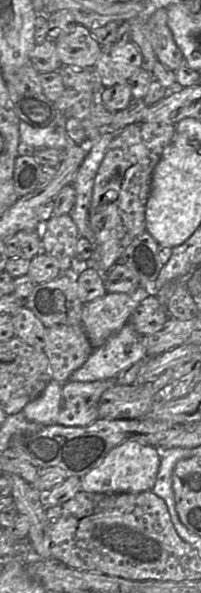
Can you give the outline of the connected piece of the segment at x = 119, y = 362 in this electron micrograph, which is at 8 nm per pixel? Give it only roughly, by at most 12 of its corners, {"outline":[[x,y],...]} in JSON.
{"outline":[[126,323],[70,380],[117,378],[148,356],[143,335]]}

